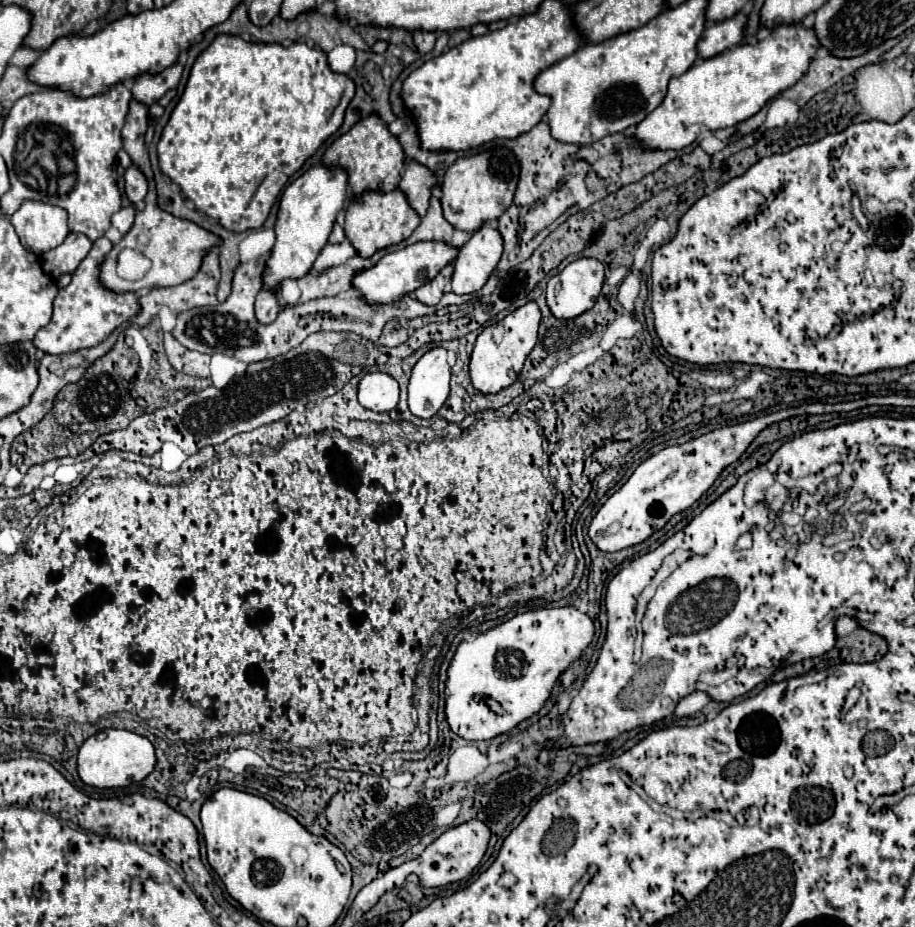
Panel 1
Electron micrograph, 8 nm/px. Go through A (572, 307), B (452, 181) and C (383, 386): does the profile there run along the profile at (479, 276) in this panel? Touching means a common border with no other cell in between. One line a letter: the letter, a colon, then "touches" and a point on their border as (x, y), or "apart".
A: apart
B: touches (479, 227)
C: apart

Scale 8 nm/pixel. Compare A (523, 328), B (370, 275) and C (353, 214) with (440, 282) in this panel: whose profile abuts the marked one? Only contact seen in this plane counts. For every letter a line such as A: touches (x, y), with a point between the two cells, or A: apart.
A: apart
B: touches (433, 277)
C: apart

